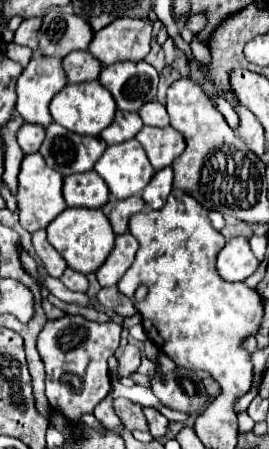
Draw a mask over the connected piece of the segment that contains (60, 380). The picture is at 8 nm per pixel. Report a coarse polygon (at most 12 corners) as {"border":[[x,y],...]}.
{"border":[[47,321],[47,399],[73,425],[111,391],[121,325]]}

